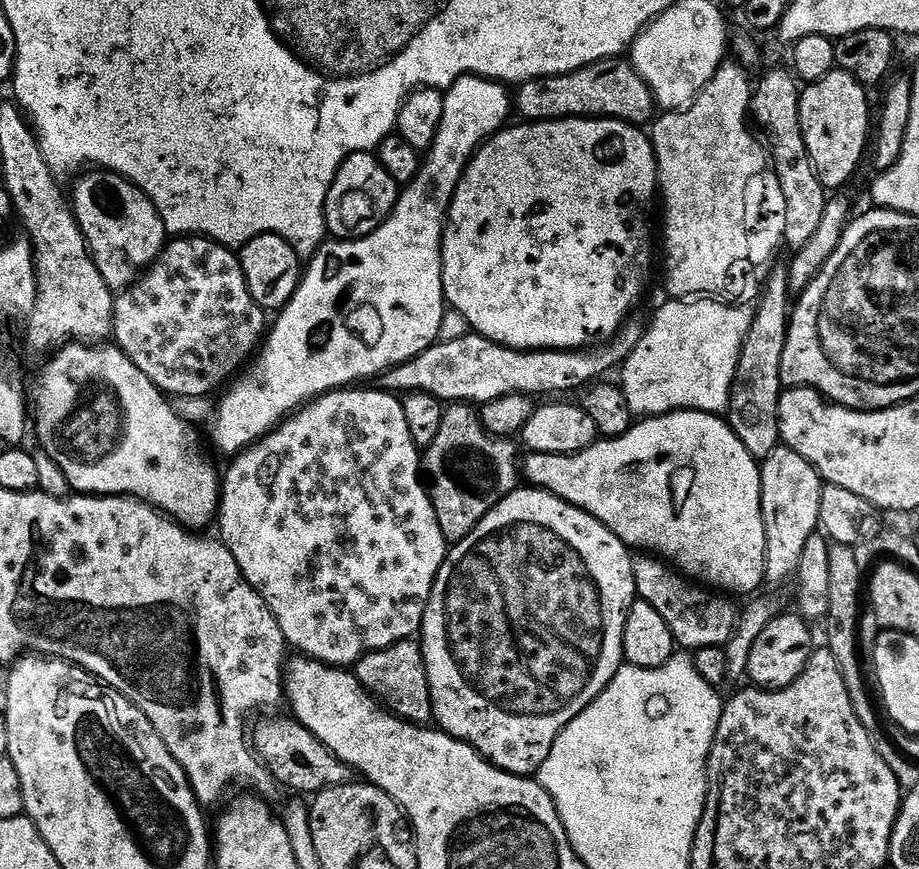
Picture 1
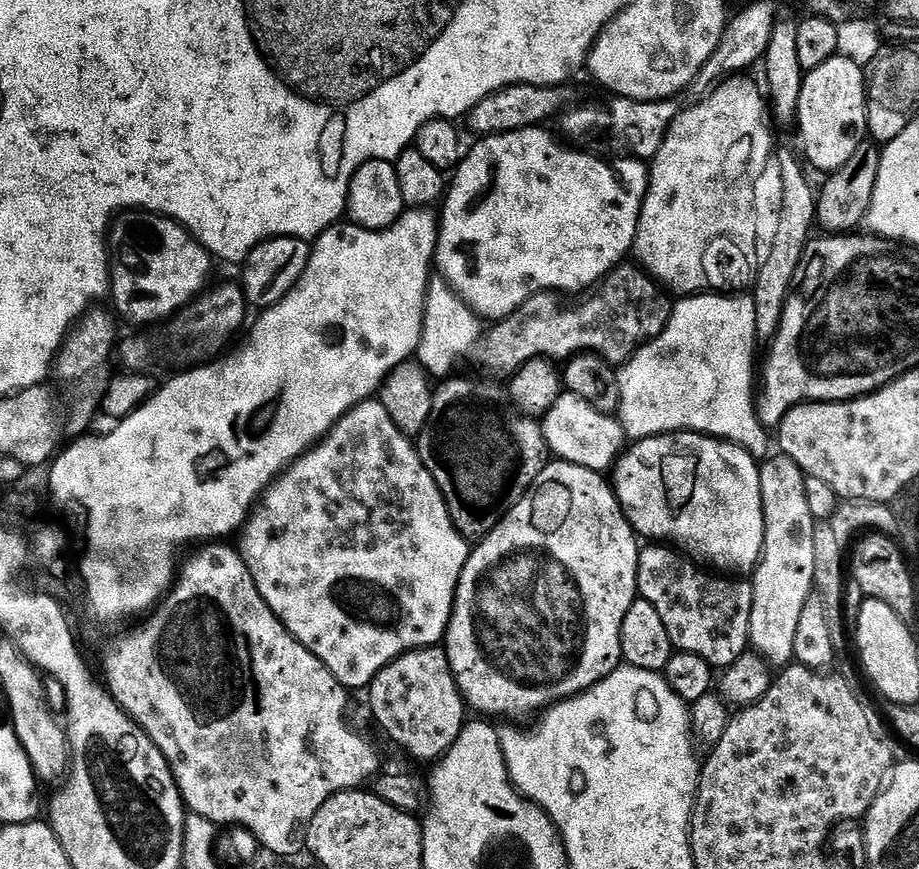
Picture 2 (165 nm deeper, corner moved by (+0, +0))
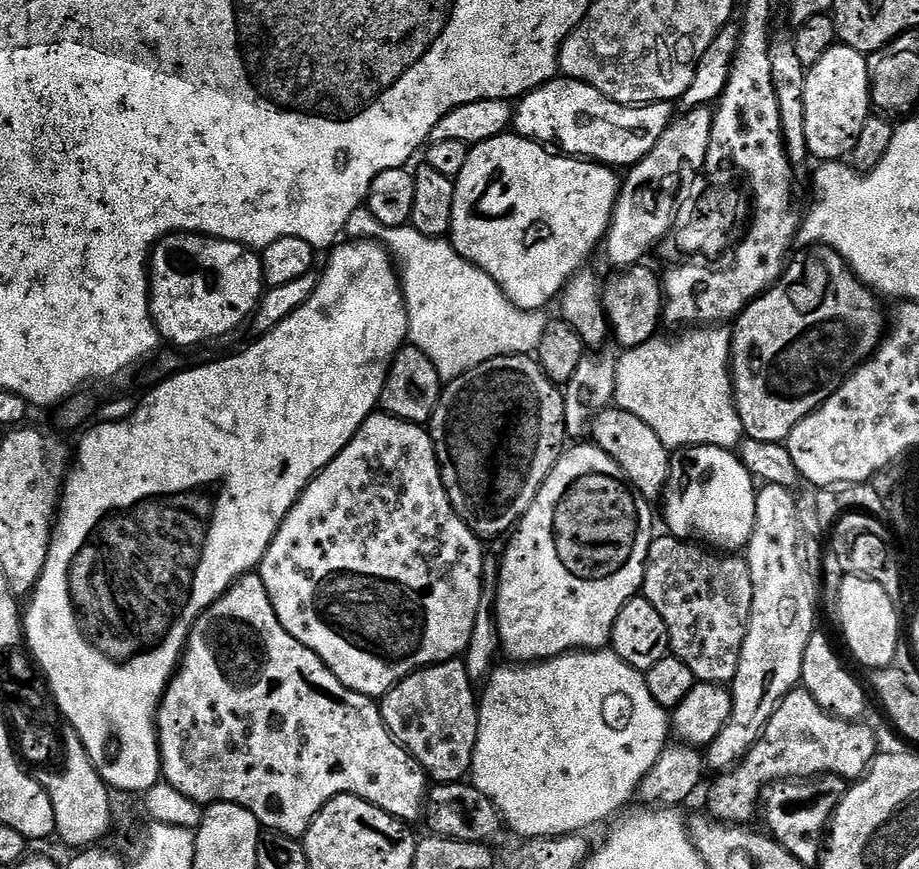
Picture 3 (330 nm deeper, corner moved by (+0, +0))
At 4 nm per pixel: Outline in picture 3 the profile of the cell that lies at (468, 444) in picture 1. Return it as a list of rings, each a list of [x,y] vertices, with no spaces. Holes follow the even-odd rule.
[[[528,354],[490,358],[470,370],[466,370],[466,374],[447,381],[443,385],[440,397],[438,398],[438,406],[434,406],[434,414],[426,427],[429,436],[432,438],[432,445],[436,451],[438,466],[442,474],[442,482],[446,486],[446,494],[450,498],[452,508],[462,518],[462,522],[466,522],[466,526],[475,536],[487,538],[487,536],[500,536],[503,532],[505,534],[511,533],[522,517],[530,510],[538,490],[544,485],[546,478],[552,473],[554,466],[558,463],[566,448],[566,443],[564,444],[564,422],[563,419],[558,418],[557,412],[557,410],[563,409],[563,407],[563,391],[541,370],[539,359],[533,358]]]

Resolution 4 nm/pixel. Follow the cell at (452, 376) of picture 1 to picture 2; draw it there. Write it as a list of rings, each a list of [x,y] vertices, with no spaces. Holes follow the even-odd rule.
[[[625,262],[623,264],[619,264],[616,268],[613,268],[612,271],[608,273],[608,275],[607,275],[606,279],[603,281],[603,283],[601,283],[599,285],[599,287],[597,287],[595,289],[595,291],[593,291],[591,294],[585,295],[583,298],[580,298],[580,299],[585,298],[585,300],[580,300],[577,302],[577,304],[568,304],[565,306],[565,308],[556,308],[555,302],[552,301],[550,298],[551,295],[541,294],[538,296],[530,297],[530,299],[527,300],[525,302],[525,304],[523,304],[519,310],[517,310],[514,314],[510,314],[508,317],[505,318],[505,320],[495,321],[495,323],[493,323],[491,325],[492,329],[490,329],[489,332],[487,329],[486,335],[483,337],[483,340],[482,340],[482,349],[484,348],[484,364],[485,364],[485,366],[488,368],[493,368],[493,370],[496,372],[505,372],[505,374],[511,374],[513,372],[518,371],[518,369],[520,369],[522,366],[526,366],[526,362],[530,362],[531,360],[538,360],[538,359],[543,358],[545,360],[550,360],[553,362],[567,362],[567,361],[571,360],[572,357],[580,355],[581,352],[593,352],[594,355],[600,356],[604,360],[609,360],[610,363],[617,365],[617,366],[623,366],[623,365],[627,364],[628,359],[631,358],[632,355],[635,354],[635,352],[637,352],[637,350],[639,350],[639,348],[643,346],[643,344],[648,343],[649,340],[652,340],[658,334],[662,334],[662,330],[664,329],[665,326],[668,325],[668,320],[672,317],[672,310],[674,307],[673,301],[670,299],[669,293],[667,291],[665,291],[665,289],[663,287],[661,287],[661,285],[659,283],[657,283],[657,281],[653,280],[652,277],[649,276],[648,273],[645,272],[643,268],[637,266],[635,263],[632,263],[633,265],[631,263],[632,262]]]

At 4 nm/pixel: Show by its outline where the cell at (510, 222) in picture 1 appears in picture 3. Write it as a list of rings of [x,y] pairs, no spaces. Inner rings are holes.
[[[505,134],[502,136],[495,136],[494,138],[490,138],[486,142],[482,142],[481,144],[471,145],[468,149],[468,157],[466,158],[466,166],[462,166],[462,170],[458,173],[457,176],[454,177],[454,183],[456,189],[454,190],[454,210],[452,211],[452,230],[450,233],[450,243],[453,248],[456,249],[456,253],[459,254],[462,258],[466,258],[469,260],[471,264],[474,266],[478,266],[486,275],[488,275],[494,283],[499,286],[499,288],[504,292],[504,297],[507,298],[511,304],[516,308],[521,308],[523,312],[535,312],[537,310],[547,309],[547,304],[557,299],[560,293],[564,290],[564,285],[568,283],[571,279],[573,273],[579,271],[585,264],[583,264],[588,255],[591,254],[592,251],[595,250],[596,247],[601,247],[602,241],[607,237],[608,234],[608,225],[612,223],[612,211],[614,210],[614,206],[616,205],[616,199],[618,198],[618,194],[620,193],[620,186],[622,183],[621,177],[617,173],[613,171],[611,167],[605,166],[603,164],[598,164],[590,160],[585,160],[583,158],[573,159],[571,156],[566,156],[563,154],[557,154],[555,151],[549,150],[545,145],[538,144],[534,140],[527,140],[526,138],[522,138],[521,136],[517,136],[515,134]]]

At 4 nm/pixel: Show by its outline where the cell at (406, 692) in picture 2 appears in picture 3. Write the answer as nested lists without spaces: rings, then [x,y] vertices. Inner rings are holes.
[[[453,658],[410,673],[405,680],[398,681],[379,701],[380,717],[388,727],[389,734],[424,767],[436,784],[455,784],[471,773],[480,717],[478,692],[472,688],[475,688],[474,682],[468,677],[468,668],[463,659]]]

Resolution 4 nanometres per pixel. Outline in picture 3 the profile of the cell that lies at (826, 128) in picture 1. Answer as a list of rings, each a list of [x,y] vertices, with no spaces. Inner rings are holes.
[[[837,42],[833,48],[826,50],[822,58],[813,68],[806,72],[806,142],[809,153],[817,156],[820,162],[840,162],[851,157],[854,146],[858,142],[858,134],[862,134],[862,126],[866,126],[870,115],[870,97],[868,95],[868,56],[865,53],[849,48],[847,44]]]

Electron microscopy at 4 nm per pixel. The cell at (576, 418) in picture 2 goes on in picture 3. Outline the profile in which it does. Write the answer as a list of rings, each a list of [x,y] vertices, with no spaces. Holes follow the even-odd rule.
[[[615,406],[603,408],[592,417],[590,440],[603,452],[610,454],[614,462],[618,462],[620,469],[627,474],[633,489],[639,492],[645,500],[655,502],[663,497],[664,483],[668,481],[670,452],[664,447],[658,434],[654,434],[654,430],[650,430],[646,422],[642,422],[642,418],[634,418],[634,414]]]

